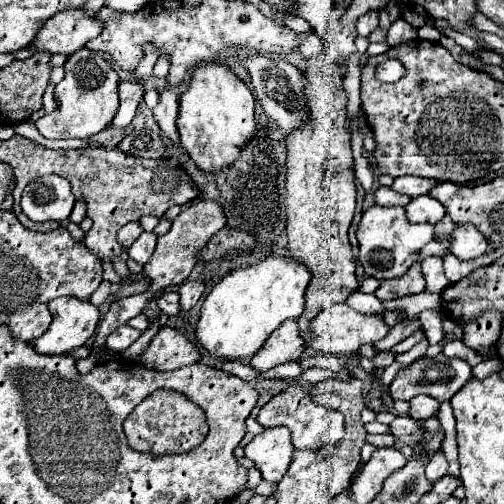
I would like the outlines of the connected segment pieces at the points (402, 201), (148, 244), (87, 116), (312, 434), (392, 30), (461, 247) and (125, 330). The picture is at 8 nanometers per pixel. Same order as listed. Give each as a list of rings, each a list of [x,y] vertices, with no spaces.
[[[379,187],[377,193],[375,193],[375,201],[383,207],[393,207],[393,205],[409,205],[411,197],[405,197],[405,195],[399,195],[397,191],[389,189],[389,187]]]
[[[143,233],[131,247],[129,247],[129,257],[151,257],[153,249],[155,249],[155,243],[157,243],[157,237],[153,233]]]
[[[87,47],[79,49],[67,59],[63,81],[55,85],[57,111],[41,117],[35,123],[37,131],[45,139],[69,139],[69,137],[87,139],[93,133],[103,131],[115,117],[119,105],[117,85],[119,85],[119,77],[111,67],[111,63],[101,53],[93,53]]]
[[[297,383],[297,385],[287,385],[281,393],[277,393],[269,403],[265,403],[257,415],[257,421],[263,427],[275,427],[283,425],[289,427],[293,433],[293,445],[297,449],[321,449],[323,445],[329,443],[339,443],[345,433],[343,433],[343,413],[325,409],[323,405],[317,405],[311,397],[313,385],[311,383]]]
[[[399,17],[389,29],[387,29],[387,45],[399,45],[403,41],[411,41],[417,37],[417,29],[413,25],[409,25],[403,17]]]
[[[461,225],[453,231],[449,249],[459,259],[475,259],[489,249],[489,241],[485,241],[485,235],[475,225]]]
[[[121,325],[117,331],[113,331],[109,337],[107,337],[107,347],[111,351],[125,351],[131,343],[135,343],[137,339],[141,337],[141,331],[137,329],[131,329],[129,325]]]

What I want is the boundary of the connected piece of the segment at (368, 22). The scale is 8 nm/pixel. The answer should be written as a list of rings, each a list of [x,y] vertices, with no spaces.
[[[369,11],[357,19],[357,37],[367,37],[371,31],[377,29],[377,25],[379,25],[377,15],[379,15],[377,11]]]

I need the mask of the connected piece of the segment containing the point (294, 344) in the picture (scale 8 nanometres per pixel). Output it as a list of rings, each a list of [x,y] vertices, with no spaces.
[[[297,319],[293,321],[283,321],[281,327],[277,327],[271,335],[269,341],[265,341],[265,347],[261,347],[249,361],[249,365],[255,371],[269,371],[285,361],[299,359],[303,355],[303,339],[299,335],[299,325]]]

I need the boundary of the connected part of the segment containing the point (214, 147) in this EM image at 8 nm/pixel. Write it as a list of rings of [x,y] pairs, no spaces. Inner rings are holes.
[[[203,65],[193,73],[189,89],[181,95],[177,129],[183,149],[205,173],[217,173],[237,161],[241,149],[255,133],[255,99],[245,83],[225,65]]]

